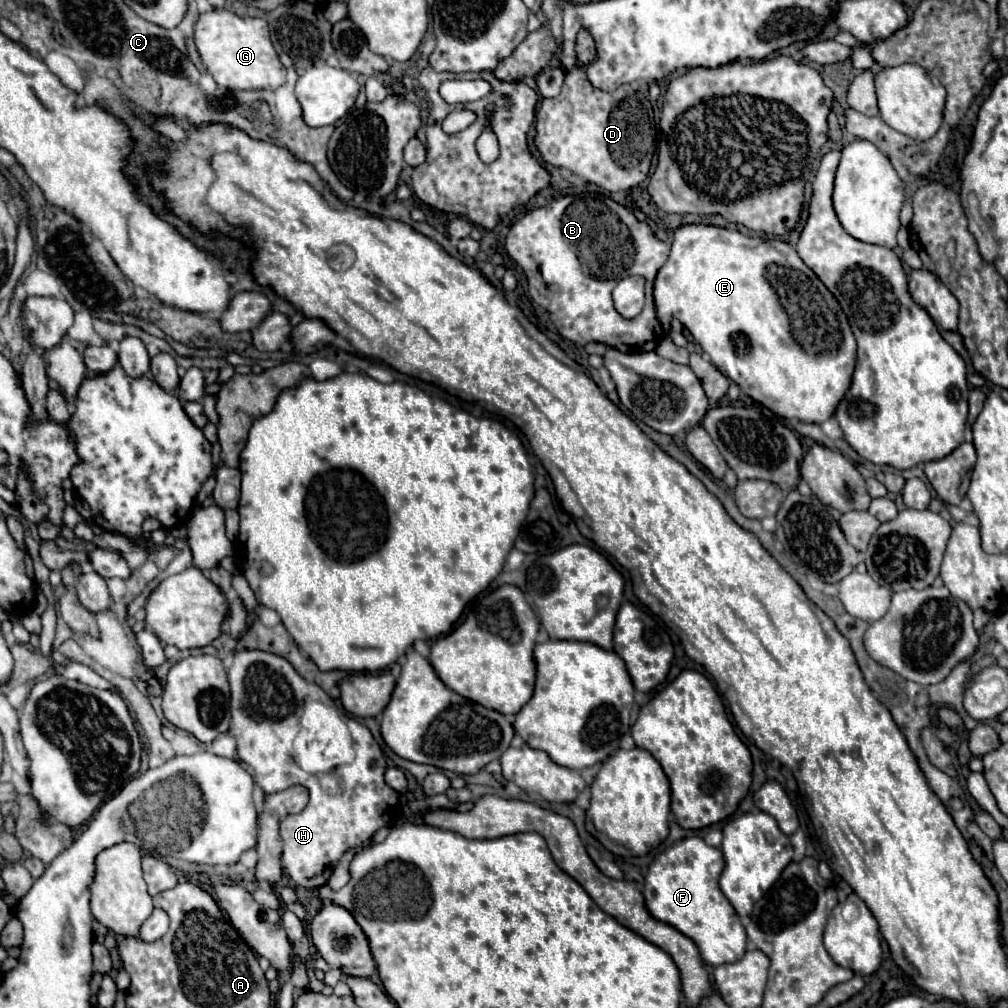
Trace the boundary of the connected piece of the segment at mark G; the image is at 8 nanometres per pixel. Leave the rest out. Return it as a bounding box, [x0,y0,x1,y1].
[195,9,285,89]

